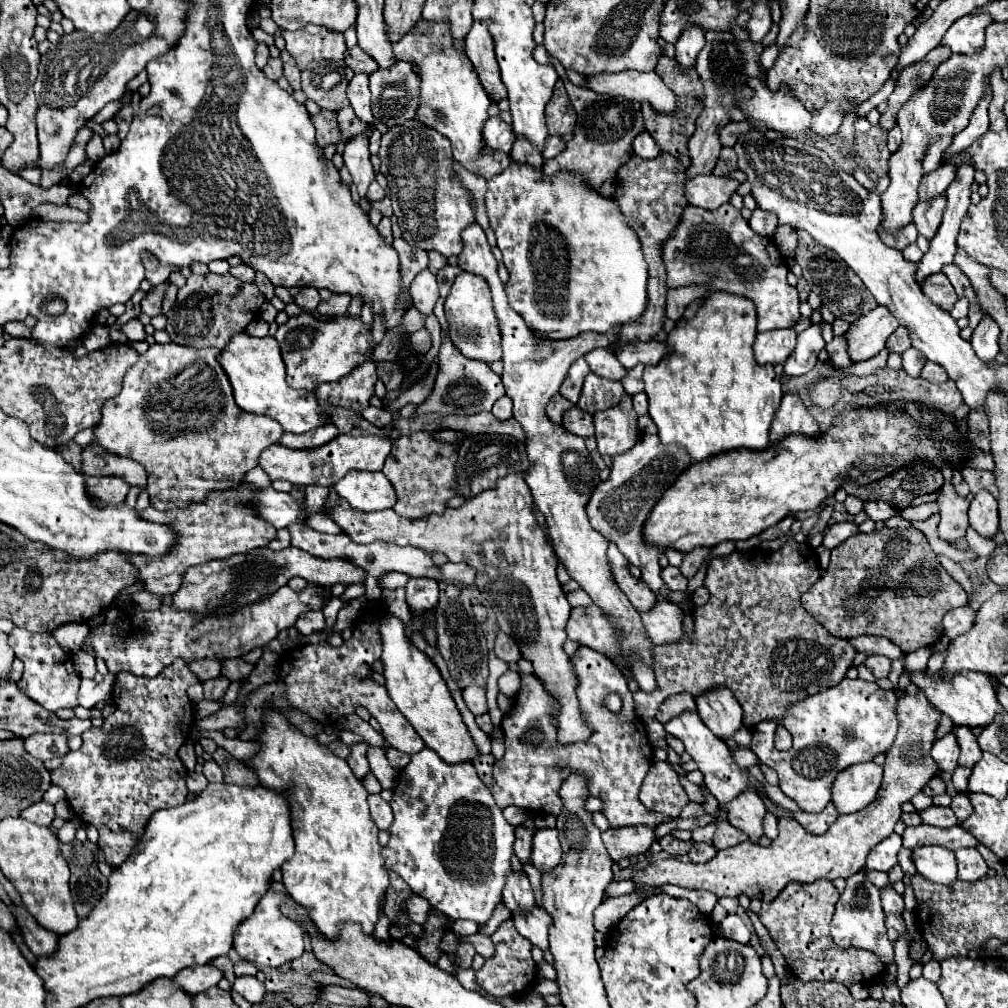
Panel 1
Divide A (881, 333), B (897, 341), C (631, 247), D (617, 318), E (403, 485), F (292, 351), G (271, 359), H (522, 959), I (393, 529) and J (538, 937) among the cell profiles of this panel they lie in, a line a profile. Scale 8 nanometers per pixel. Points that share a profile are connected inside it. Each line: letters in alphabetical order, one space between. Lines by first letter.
A
B
C D
E
F
G
H
I
J

